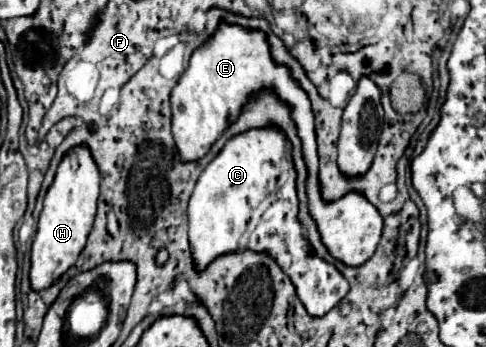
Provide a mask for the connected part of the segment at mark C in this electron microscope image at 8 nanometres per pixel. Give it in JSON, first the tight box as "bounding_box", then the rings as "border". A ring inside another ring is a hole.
{"bounding_box":[187,127,349,317],"border":[[[275,127],[249,129],[227,141],[221,153],[201,173],[189,199],[187,215],[189,247],[197,271],[203,271],[219,255],[249,249],[267,253],[279,263],[311,317],[327,315],[349,293],[347,279],[331,263],[315,257],[297,221],[291,145]]]}

